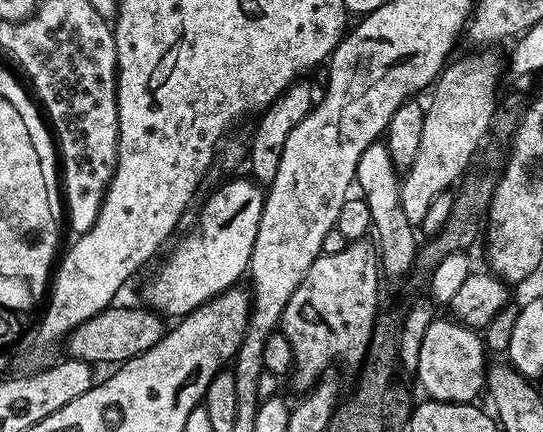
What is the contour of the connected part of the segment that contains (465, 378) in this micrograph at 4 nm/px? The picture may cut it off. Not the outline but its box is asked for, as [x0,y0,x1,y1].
[415,319,487,403]

